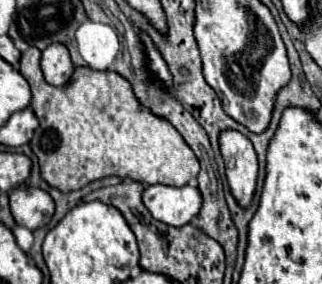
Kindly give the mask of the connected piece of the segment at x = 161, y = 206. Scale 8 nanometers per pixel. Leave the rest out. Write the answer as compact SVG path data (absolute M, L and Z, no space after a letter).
M154 184L154 186L148 186L142 194L142 202L144 206L148 208L148 212L168 224L168 226L184 226L188 224L198 212L200 212L200 206L202 206L202 196L200 196L200 190L196 186L180 186L180 188L174 188L174 186L164 186L164 184Z

